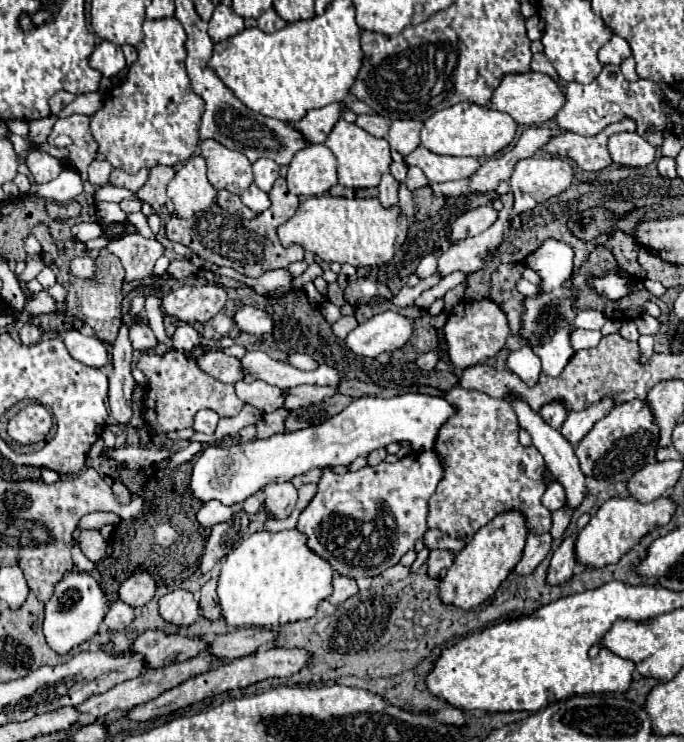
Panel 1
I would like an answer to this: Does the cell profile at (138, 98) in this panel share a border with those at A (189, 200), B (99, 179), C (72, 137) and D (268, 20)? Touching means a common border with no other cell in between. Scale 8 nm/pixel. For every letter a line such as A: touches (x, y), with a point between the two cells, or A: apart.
A: touches (186, 160)
B: touches (109, 163)
C: touches (92, 135)
D: apart

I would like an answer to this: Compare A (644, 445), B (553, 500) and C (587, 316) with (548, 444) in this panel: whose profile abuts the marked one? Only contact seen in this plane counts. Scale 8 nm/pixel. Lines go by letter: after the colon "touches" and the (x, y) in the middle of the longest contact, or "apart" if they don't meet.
A: touches (578, 462)
B: touches (563, 489)
C: apart

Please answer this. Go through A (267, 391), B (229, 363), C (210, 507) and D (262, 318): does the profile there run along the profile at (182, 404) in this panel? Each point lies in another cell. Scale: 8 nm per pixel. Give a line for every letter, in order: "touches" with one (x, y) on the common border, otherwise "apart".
A: touches (237, 395)
B: touches (211, 375)
C: apart
D: apart

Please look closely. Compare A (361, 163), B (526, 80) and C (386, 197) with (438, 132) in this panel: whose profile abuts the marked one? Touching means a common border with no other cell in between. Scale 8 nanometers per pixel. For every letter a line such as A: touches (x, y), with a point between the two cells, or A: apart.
A: apart
B: touches (505, 113)
C: apart

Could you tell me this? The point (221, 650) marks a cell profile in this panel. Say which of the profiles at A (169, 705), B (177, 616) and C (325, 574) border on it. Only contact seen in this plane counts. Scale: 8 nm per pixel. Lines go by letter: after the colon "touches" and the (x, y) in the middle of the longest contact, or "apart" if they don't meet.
A: touches (246, 655)
B: apart
C: touches (254, 626)

